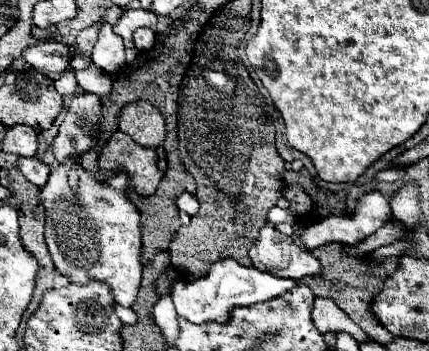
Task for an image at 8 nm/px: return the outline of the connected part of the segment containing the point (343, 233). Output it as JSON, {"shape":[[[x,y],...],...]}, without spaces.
{"shape":[[[369,191],[359,197],[357,207],[351,215],[329,215],[321,221],[315,221],[313,225],[293,225],[293,243],[303,251],[313,251],[315,247],[321,247],[323,243],[343,243],[343,245],[357,245],[367,235],[375,233],[379,227],[383,227],[391,217],[389,201],[383,197],[381,191]]]}

